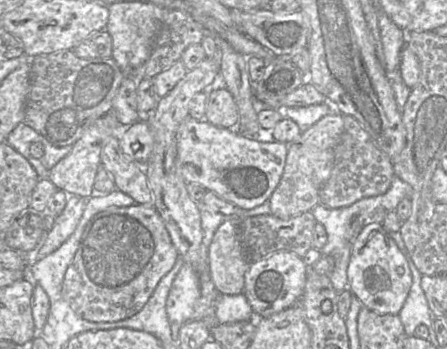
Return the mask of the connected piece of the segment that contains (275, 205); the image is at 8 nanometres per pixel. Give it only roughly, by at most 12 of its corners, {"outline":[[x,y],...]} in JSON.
{"outline":[[329,114],[288,145],[269,198],[288,219],[319,204],[343,116]]}

